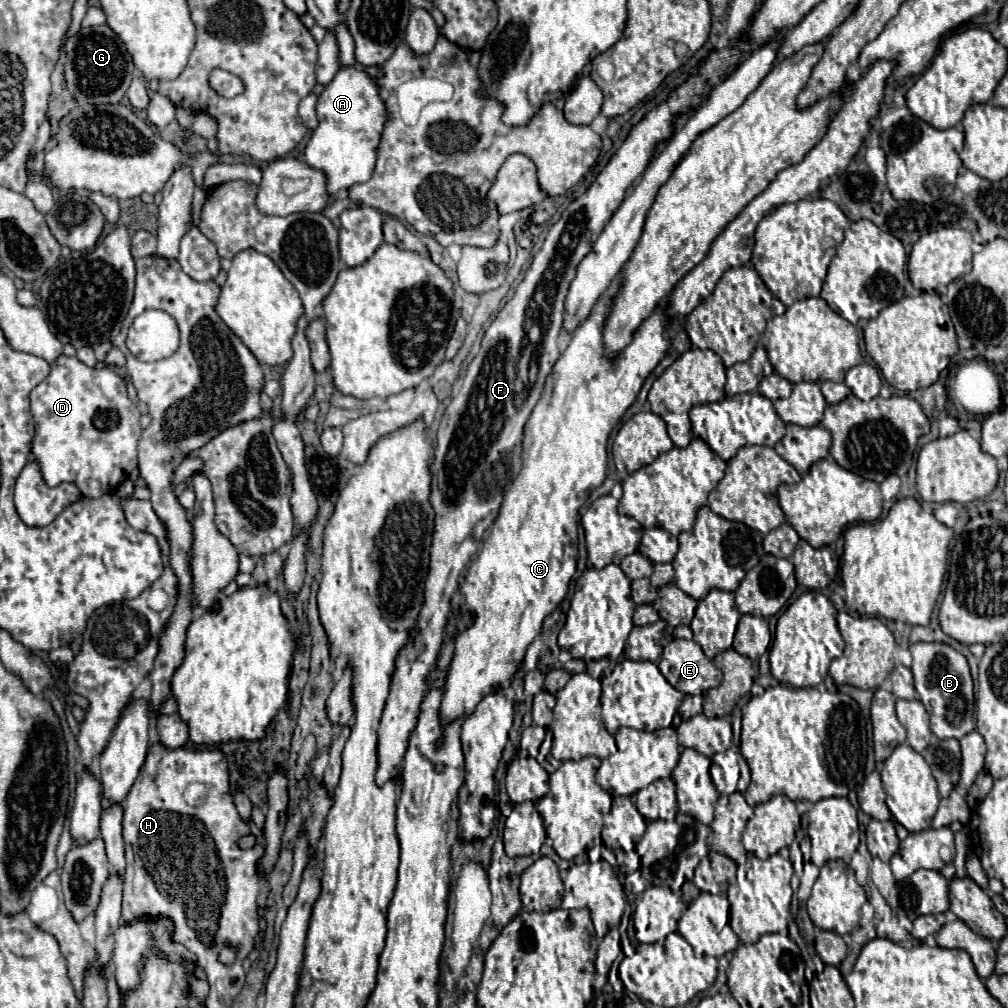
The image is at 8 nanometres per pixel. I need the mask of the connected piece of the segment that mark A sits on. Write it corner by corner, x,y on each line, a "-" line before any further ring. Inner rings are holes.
342,67
318,97
316,113
318,127
310,135
302,161
326,175
328,195
350,189
354,183
368,181
376,163
376,147
380,143
380,131
384,129
384,115
388,115
370,75
356,67

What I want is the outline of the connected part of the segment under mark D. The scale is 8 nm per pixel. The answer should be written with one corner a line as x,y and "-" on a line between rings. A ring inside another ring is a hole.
60,355
50,365
50,375
30,393
32,415
36,423
36,435
32,439
32,455
40,465
42,477
48,487
60,483
74,483
84,497
100,497
114,493
116,487
128,479
136,463
136,443
140,439
140,411
126,395
126,385
122,377
104,367
94,369
78,361
76,357

